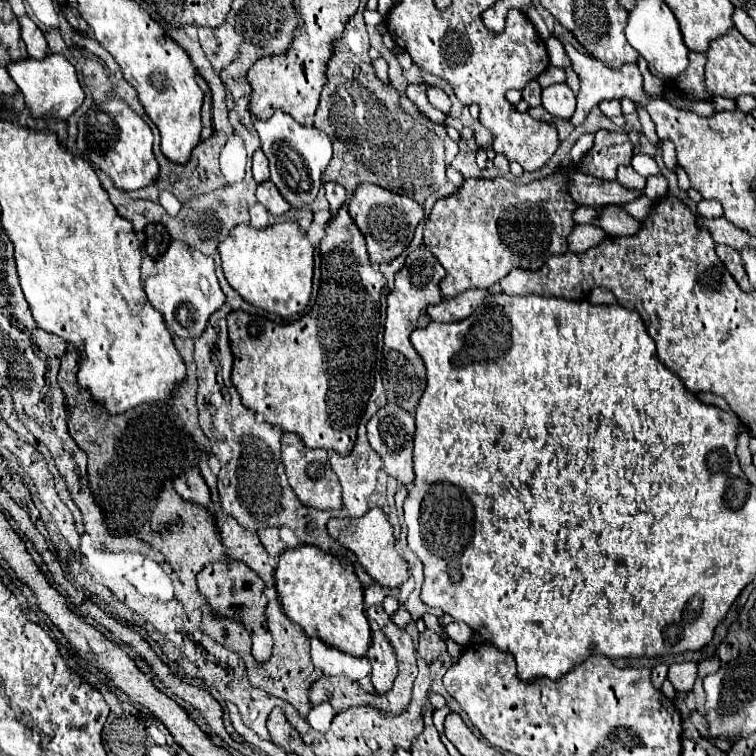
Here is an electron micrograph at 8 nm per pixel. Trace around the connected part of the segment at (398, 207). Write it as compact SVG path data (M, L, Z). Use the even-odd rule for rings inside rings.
M362 183L354 191L352 199L348 201L348 211L358 229L366 235L366 245L372 265L394 261L410 245L416 225L424 219L424 209L414 199L382 189L372 183Z

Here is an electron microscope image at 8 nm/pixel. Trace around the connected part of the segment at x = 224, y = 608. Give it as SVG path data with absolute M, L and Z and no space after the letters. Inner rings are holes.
M222 559L218 563L208 563L196 579L198 593L208 601L210 611L216 619L234 619L242 625L246 625L246 631L250 631L252 645L256 649L256 659L266 661L272 655L272 635L268 631L266 623L266 603L264 597L264 581L254 573L248 565L244 565L238 559Z

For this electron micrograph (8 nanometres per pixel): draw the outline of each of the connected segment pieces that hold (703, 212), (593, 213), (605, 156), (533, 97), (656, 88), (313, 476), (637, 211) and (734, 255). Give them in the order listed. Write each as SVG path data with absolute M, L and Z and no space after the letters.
M700 201L696 205L696 213L706 218L715 218L722 215L722 205L718 201Z
M580 207L574 213L574 221L576 223L596 223L600 211L602 211L602 207Z
M601 129L596 132L592 149L582 157L582 163L570 165L574 171L594 175L596 179L616 179L618 165L630 165L632 143L625 132Z
M536 79L530 81L530 83L522 89L522 95L524 95L524 101L526 101L530 107L542 105L542 87L540 87L540 83L538 83Z
M639 57L637 65L644 79L644 89L646 93L651 97L662 97L664 90L663 81L650 73L648 64L644 58Z
M282 433L282 461L286 467L288 483L294 489L296 497L302 505L314 507L314 509L340 509L342 507L342 491L336 473L330 467L326 449L306 449L302 439L294 433Z
M642 195L640 199L636 199L636 201L632 201L632 203L626 205L626 213L630 213L638 221L644 221L644 217L650 215L655 206L656 203L654 201L648 199L646 195Z
M716 245L716 253L722 259L722 263L726 265L726 269L732 273L732 277L736 279L736 283L744 291L752 291L750 281L748 281L748 275L746 275L746 271L742 267L742 257L738 255L738 251L732 249L732 247L726 247L726 245Z

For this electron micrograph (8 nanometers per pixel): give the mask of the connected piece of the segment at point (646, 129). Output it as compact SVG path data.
M638 105L638 115L640 115L640 121L642 121L642 133L644 137L650 141L650 143L658 143L658 135L656 135L656 129L654 129L654 123L650 119L650 115Z

